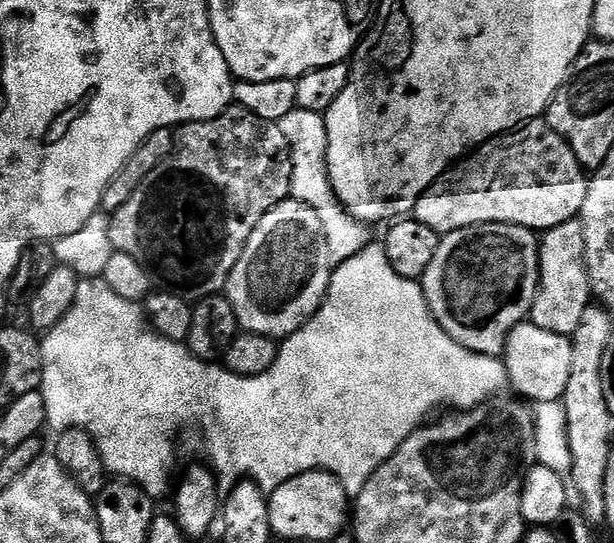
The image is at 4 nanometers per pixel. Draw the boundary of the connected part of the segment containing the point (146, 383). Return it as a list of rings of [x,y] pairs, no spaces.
[[[296,108],[292,112],[288,112],[288,116],[279,120],[278,127],[280,132],[284,132],[284,140],[288,140],[290,159],[292,160],[290,198],[300,204],[308,204],[308,208],[312,208],[312,212],[316,212],[316,216],[320,219],[320,228],[324,228],[324,240],[328,240],[328,256],[333,270],[330,276],[330,286],[326,290],[326,299],[322,302],[322,306],[295,334],[290,335],[279,345],[276,364],[272,364],[272,368],[268,368],[268,372],[251,378],[239,378],[231,370],[226,369],[225,365],[211,364],[203,362],[201,358],[195,358],[183,343],[161,338],[160,335],[154,333],[143,307],[139,303],[124,300],[124,296],[116,296],[116,292],[112,292],[112,288],[108,288],[101,280],[79,281],[76,300],[72,304],[72,308],[64,316],[64,320],[60,320],[60,324],[45,331],[44,337],[41,339],[42,384],[40,389],[44,396],[47,427],[51,431],[54,429],[54,432],[63,430],[88,432],[100,452],[103,467],[115,479],[135,482],[140,488],[144,488],[146,495],[152,499],[161,499],[161,494],[169,488],[170,477],[174,474],[174,445],[178,442],[178,433],[188,429],[189,426],[195,426],[202,433],[202,442],[206,445],[207,456],[210,457],[209,469],[213,470],[219,487],[223,491],[229,492],[233,490],[236,483],[249,480],[255,482],[262,490],[271,492],[279,488],[285,481],[300,476],[301,473],[306,473],[309,470],[326,470],[341,480],[350,496],[357,496],[364,488],[364,484],[368,484],[368,480],[376,472],[376,468],[380,468],[380,464],[387,462],[397,452],[400,444],[404,444],[404,440],[408,440],[408,436],[412,436],[412,432],[416,432],[419,426],[431,417],[429,414],[433,410],[438,410],[441,406],[454,406],[450,408],[455,411],[470,410],[491,396],[501,395],[505,391],[502,389],[507,389],[505,361],[502,358],[477,354],[456,344],[456,340],[452,340],[452,336],[448,336],[448,332],[444,332],[444,328],[440,328],[440,324],[432,316],[426,303],[426,297],[422,295],[421,285],[415,279],[400,276],[388,264],[385,245],[366,246],[370,242],[371,227],[367,223],[359,222],[357,218],[353,218],[343,208],[342,201],[336,196],[330,183],[330,173],[326,167],[328,134],[325,117],[316,112]]]

